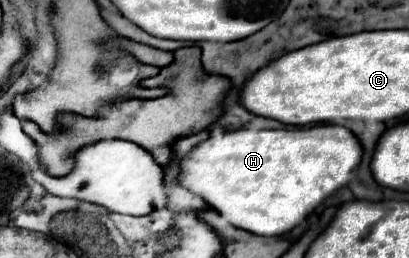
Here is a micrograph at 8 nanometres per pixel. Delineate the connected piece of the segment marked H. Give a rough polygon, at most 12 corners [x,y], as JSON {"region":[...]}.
{"region":[[340,125],[238,129],[180,161],[232,225],[292,231],[362,161]]}

